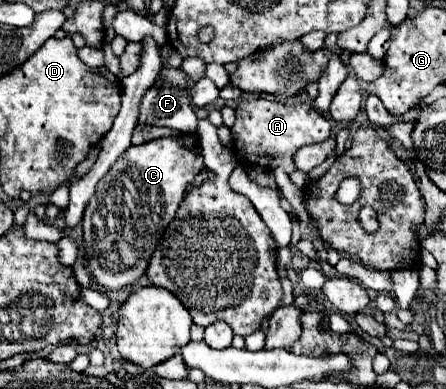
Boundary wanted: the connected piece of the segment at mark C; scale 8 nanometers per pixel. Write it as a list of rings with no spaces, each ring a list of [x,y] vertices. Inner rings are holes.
[[[194,133],[132,145],[118,157],[100,179],[82,219],[86,267],[98,289],[118,291],[146,273],[154,247],[184,199],[186,185],[194,181],[202,167],[200,143]]]

